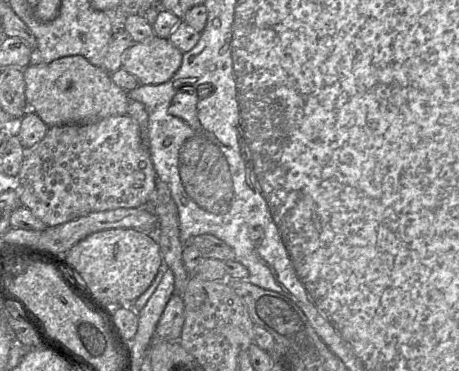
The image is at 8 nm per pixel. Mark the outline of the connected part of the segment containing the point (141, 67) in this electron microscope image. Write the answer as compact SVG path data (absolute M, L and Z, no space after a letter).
M156 35L134 43L122 55L122 68L135 76L141 85L159 85L167 82L179 69L183 53L168 38Z

